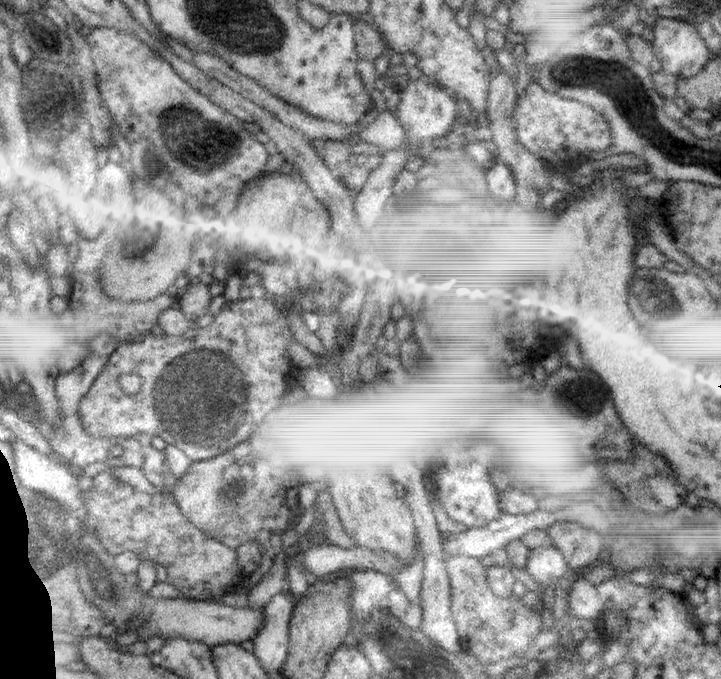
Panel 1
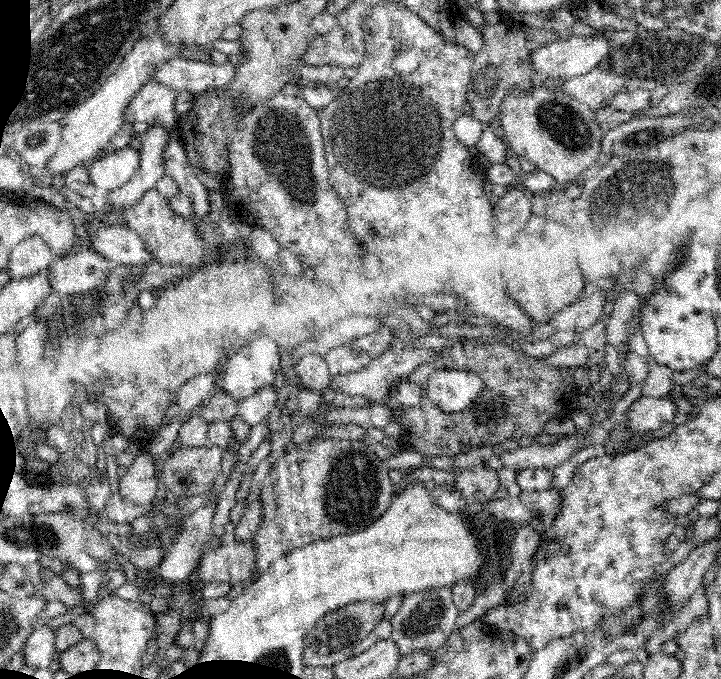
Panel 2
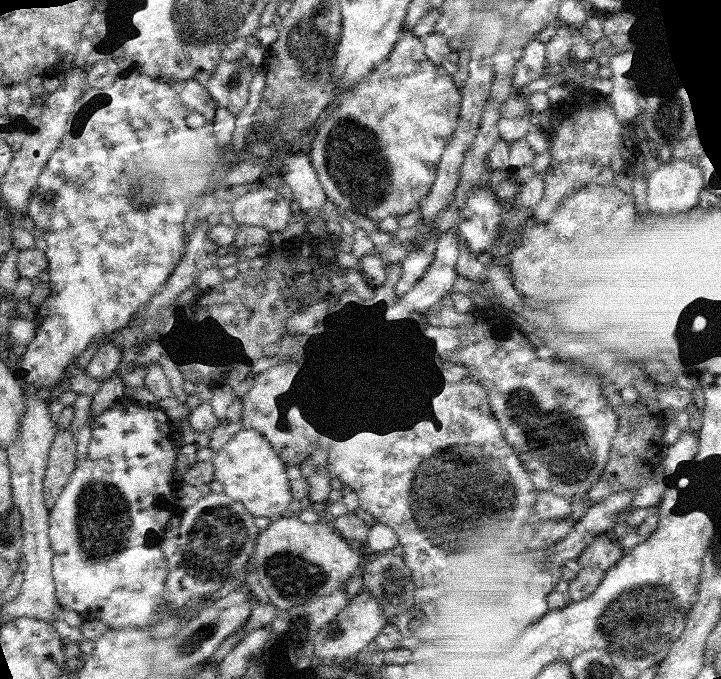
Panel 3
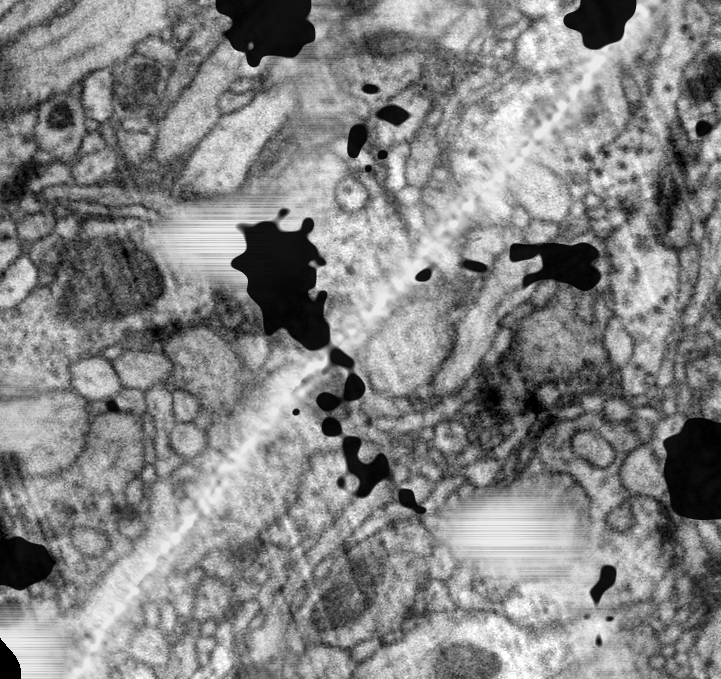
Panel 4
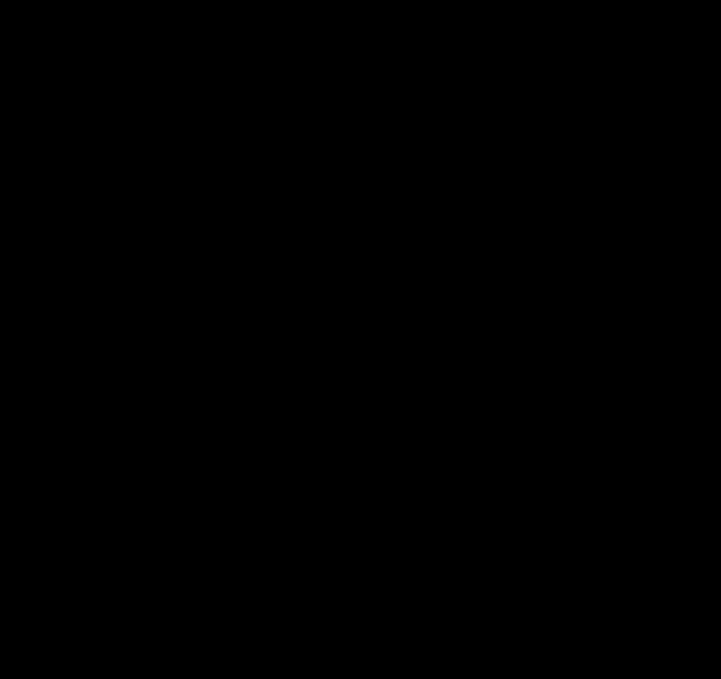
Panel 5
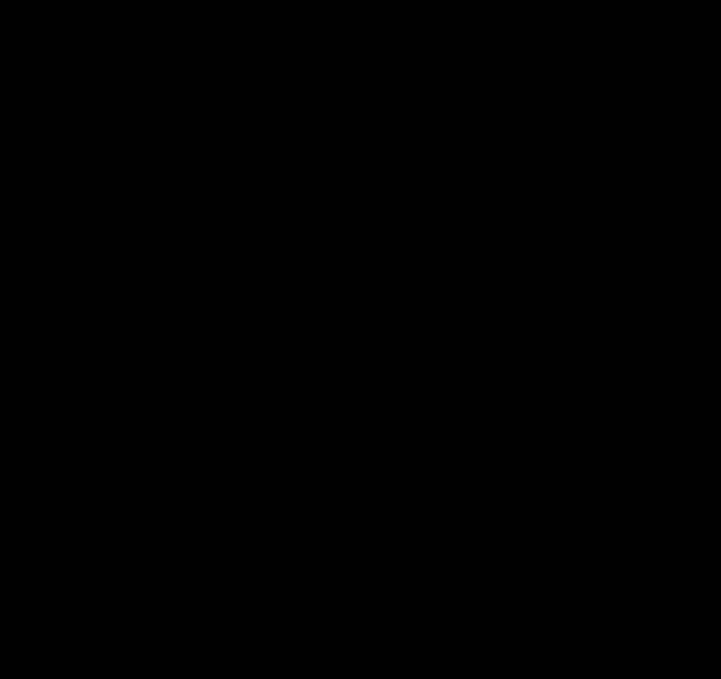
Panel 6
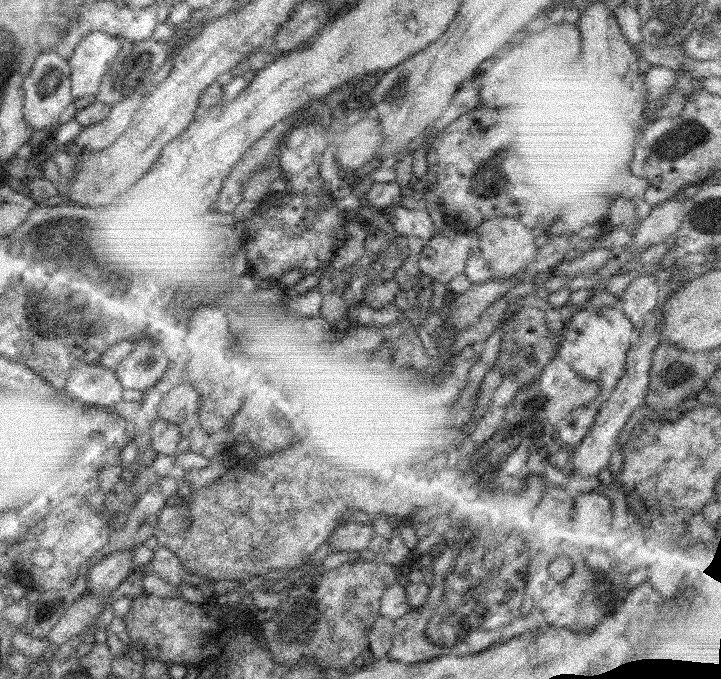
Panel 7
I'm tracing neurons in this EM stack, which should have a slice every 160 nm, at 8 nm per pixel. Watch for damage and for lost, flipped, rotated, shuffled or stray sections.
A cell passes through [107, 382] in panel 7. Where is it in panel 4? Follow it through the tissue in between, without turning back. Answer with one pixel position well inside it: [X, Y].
[96, 378]

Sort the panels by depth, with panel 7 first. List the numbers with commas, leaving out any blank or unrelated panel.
7, 4, 3, 2, 1

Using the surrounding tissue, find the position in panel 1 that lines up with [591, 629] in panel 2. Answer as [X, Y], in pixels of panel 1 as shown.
[641, 129]

